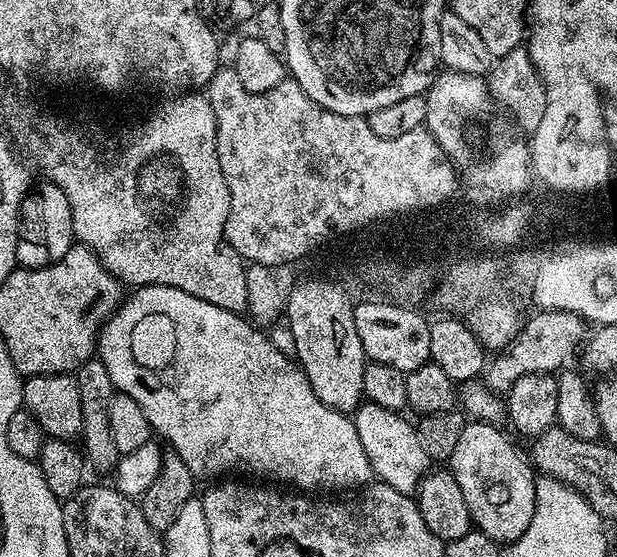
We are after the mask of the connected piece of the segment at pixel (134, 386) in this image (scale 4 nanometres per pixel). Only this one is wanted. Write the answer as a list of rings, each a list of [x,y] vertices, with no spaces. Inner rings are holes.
[[[139,287],[121,301],[118,309],[104,323],[98,335],[98,357],[102,364],[106,364],[106,372],[110,372],[113,387],[119,393],[130,396],[130,400],[136,401],[138,408],[142,408],[146,420],[150,420],[153,431],[165,443],[168,441],[167,445],[170,449],[180,457],[182,464],[186,464],[186,468],[190,468],[190,472],[197,479],[216,480],[221,476],[231,475],[228,474],[231,470],[245,470],[248,474],[261,474],[264,478],[277,478],[280,482],[289,482],[292,485],[289,487],[299,488],[304,492],[332,492],[328,490],[352,492],[373,481],[372,465],[366,456],[366,448],[362,448],[362,440],[358,440],[355,421],[340,410],[322,404],[322,400],[314,396],[314,388],[310,388],[310,380],[304,375],[299,365],[289,355],[278,352],[278,348],[274,348],[271,337],[263,329],[253,326],[247,317],[241,316],[235,310],[218,308],[218,304],[198,300],[198,296],[190,296],[190,292],[182,292],[182,288]]]

